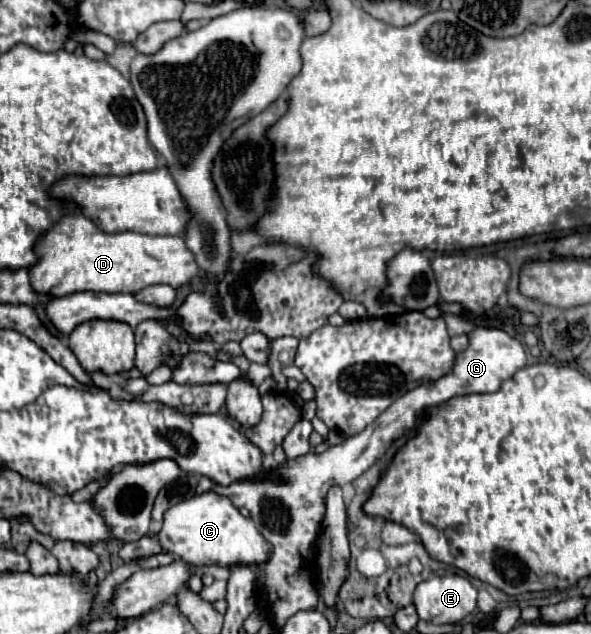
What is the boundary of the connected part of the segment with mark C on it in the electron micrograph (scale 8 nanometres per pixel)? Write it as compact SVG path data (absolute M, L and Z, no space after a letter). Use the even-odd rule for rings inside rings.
M214 491L202 493L202 495L194 495L192 499L188 499L188 503L176 503L174 507L170 507L164 513L164 525L160 531L160 543L162 549L180 557L182 561L194 565L194 567L210 567L210 565L218 565L218 567L234 567L234 565L260 565L266 563L272 557L272 545L262 537L262 533L256 529L252 517L242 517L242 513L232 505L232 501L228 497L216 495Z

